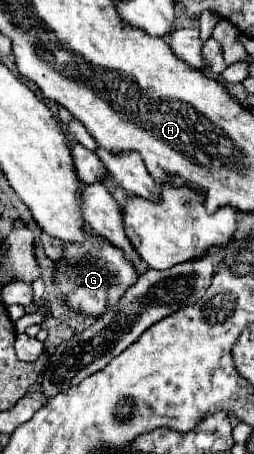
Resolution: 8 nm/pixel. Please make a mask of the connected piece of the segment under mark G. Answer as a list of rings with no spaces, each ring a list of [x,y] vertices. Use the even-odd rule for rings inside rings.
[[[87,235],[83,243],[65,245],[65,261],[55,263],[55,281],[65,297],[65,301],[83,311],[85,315],[103,315],[109,305],[115,305],[119,297],[137,281],[135,267],[127,261],[125,253],[105,239]]]

